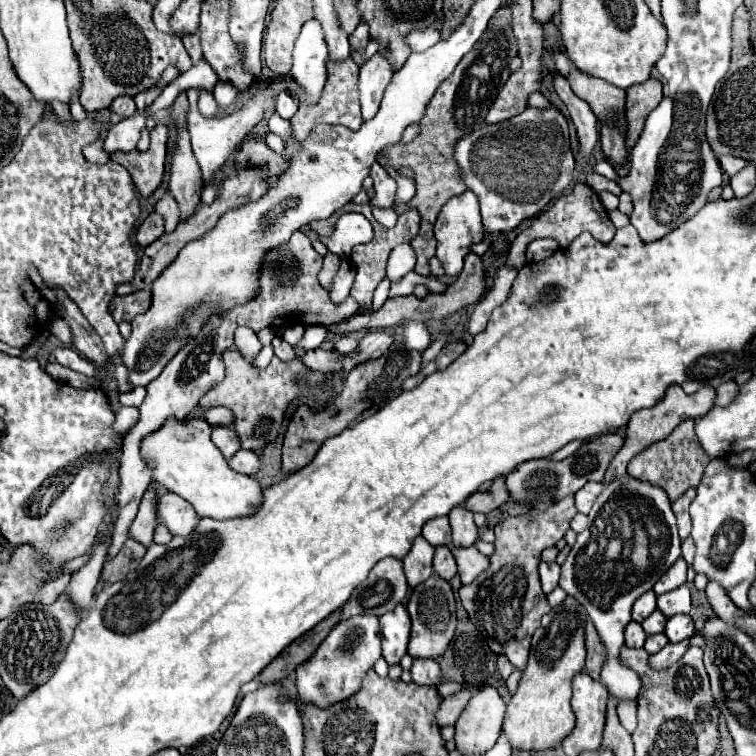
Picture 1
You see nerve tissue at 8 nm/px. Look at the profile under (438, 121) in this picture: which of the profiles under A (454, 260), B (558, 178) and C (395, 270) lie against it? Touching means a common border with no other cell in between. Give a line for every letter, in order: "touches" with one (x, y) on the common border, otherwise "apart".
A: touches (438, 215)
B: touches (456, 161)
C: touches (414, 254)

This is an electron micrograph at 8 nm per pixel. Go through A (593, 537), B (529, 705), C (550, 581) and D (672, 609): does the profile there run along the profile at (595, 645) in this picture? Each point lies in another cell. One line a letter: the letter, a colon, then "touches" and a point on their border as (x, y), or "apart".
A: touches (600, 642)
B: touches (584, 642)
C: apart
D: apart

